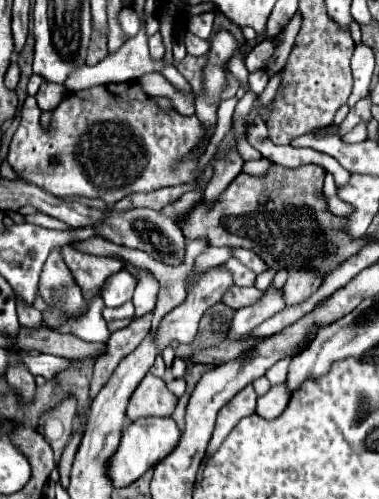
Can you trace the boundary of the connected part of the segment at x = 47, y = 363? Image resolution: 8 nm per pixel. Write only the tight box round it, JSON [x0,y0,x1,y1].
[19,353,69,379]

